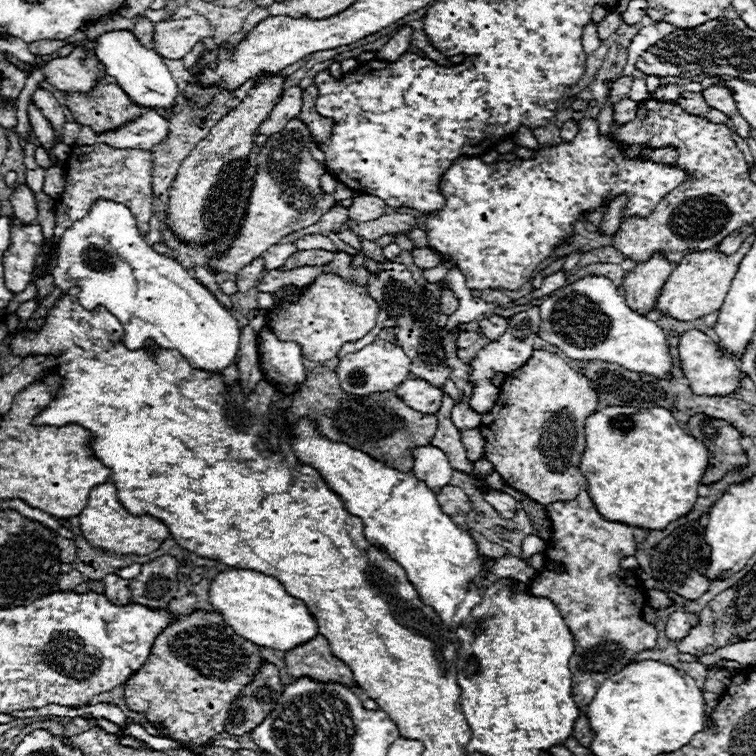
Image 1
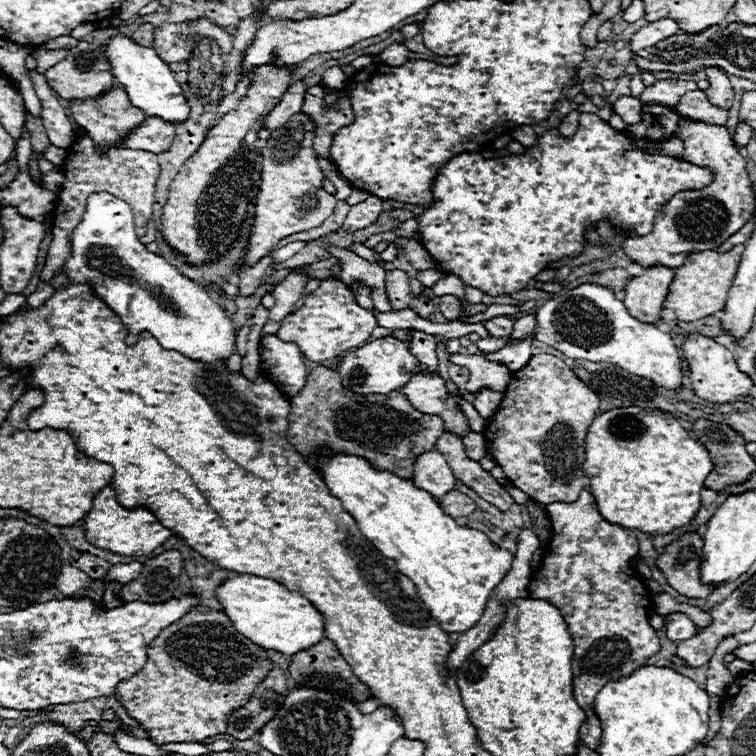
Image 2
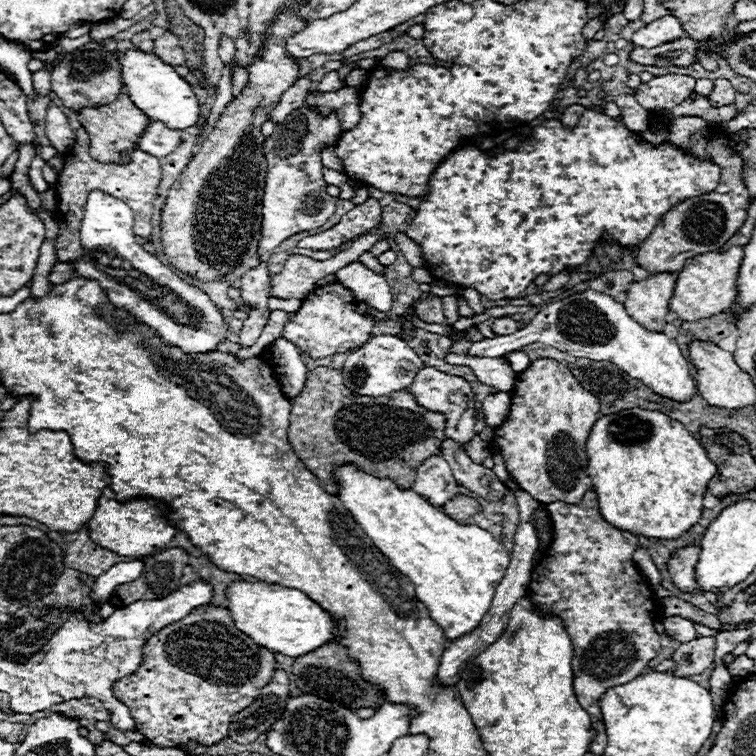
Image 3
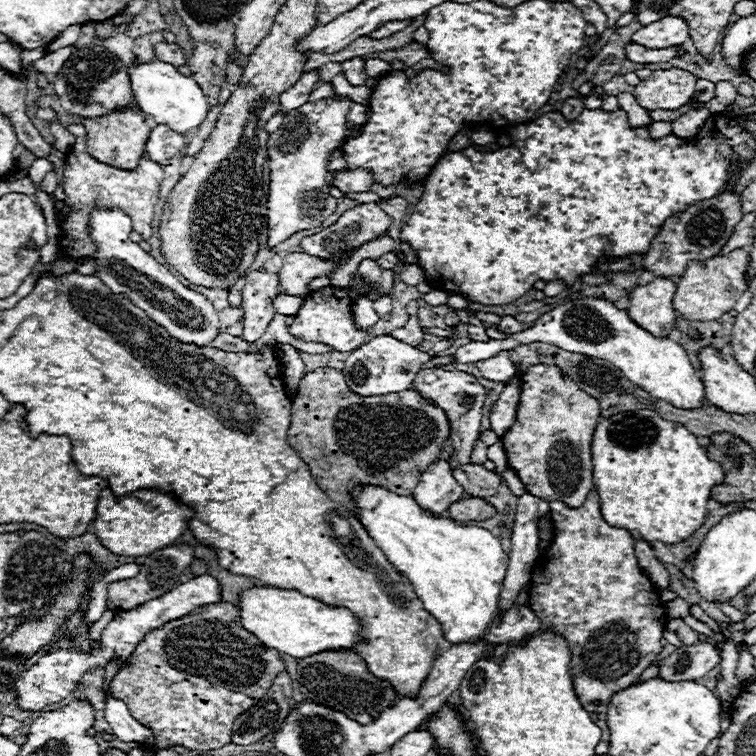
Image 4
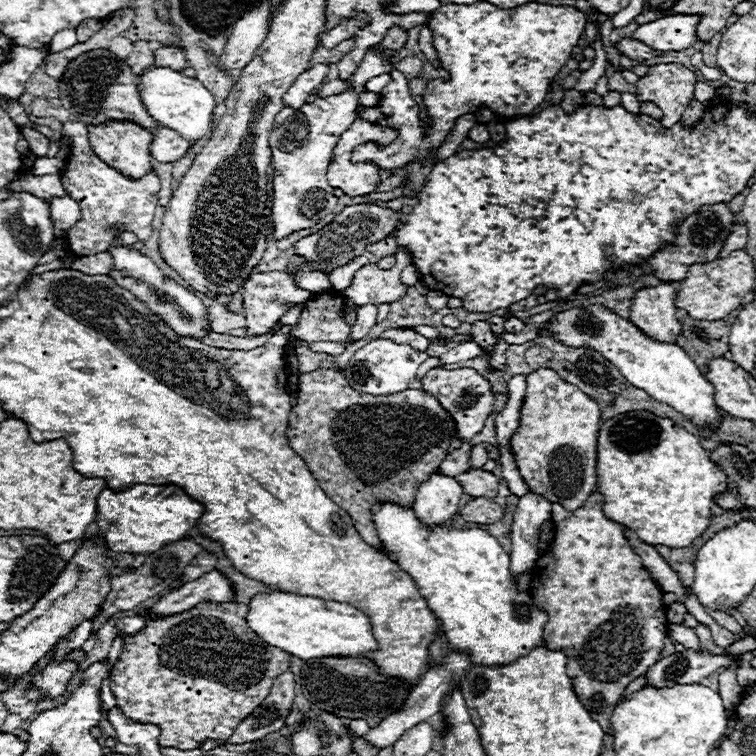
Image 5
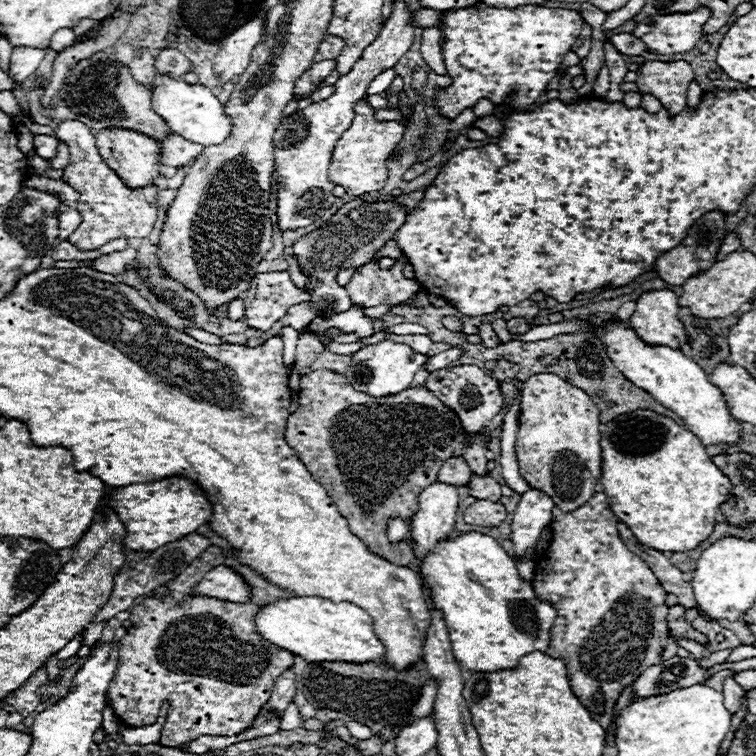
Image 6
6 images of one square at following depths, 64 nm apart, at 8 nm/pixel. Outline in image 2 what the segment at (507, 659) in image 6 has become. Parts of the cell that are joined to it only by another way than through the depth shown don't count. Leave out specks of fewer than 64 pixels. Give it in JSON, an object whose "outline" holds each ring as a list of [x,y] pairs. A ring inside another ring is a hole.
{"outline":[[[322,448],[318,454],[318,472],[322,474],[328,490],[342,500],[344,510],[358,520],[360,532],[386,558],[396,560],[402,572],[416,584],[420,600],[432,608],[432,616],[440,620],[440,626],[446,632],[466,632],[480,620],[492,590],[512,568],[514,556],[508,550],[494,546],[494,542],[490,542],[490,538],[486,538],[480,530],[458,526],[448,514],[442,512],[440,504],[428,496],[426,490],[414,486],[412,478],[404,480],[392,472],[380,472],[360,456],[330,454]]]}

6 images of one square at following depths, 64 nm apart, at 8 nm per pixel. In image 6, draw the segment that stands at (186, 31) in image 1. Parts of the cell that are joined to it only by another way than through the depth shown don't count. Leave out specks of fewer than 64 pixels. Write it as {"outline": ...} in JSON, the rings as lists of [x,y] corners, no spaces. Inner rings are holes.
{"outline":[[[164,48],[156,54],[156,70],[158,72],[170,72],[172,76],[182,76],[188,70],[192,70],[190,60],[176,48]]]}

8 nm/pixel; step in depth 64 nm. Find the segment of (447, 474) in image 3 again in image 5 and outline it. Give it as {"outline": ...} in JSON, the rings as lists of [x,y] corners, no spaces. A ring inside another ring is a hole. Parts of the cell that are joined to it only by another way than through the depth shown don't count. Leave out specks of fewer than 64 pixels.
{"outline":[[[436,470],[426,482],[418,486],[414,512],[426,524],[448,524],[458,512],[462,494],[462,486],[454,478]]]}

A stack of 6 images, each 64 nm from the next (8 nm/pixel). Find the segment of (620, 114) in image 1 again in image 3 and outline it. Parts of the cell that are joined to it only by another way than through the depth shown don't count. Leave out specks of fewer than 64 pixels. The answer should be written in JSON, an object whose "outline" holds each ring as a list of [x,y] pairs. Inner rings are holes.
{"outline":[[[620,94],[616,96],[616,106],[622,112],[622,120],[628,126],[628,130],[632,132],[642,132],[648,128],[648,120],[650,120],[650,112],[646,108],[642,108],[634,96],[630,94]]]}

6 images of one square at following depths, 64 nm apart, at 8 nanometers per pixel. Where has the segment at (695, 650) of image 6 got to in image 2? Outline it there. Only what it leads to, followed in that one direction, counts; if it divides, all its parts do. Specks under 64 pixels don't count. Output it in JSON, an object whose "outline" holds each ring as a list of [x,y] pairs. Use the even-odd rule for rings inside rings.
{"outline":[[[674,612],[674,614],[668,614],[666,616],[666,636],[670,640],[676,640],[676,642],[682,642],[682,640],[688,640],[692,634],[696,634],[696,626],[692,624],[692,620],[682,614],[682,612]]]}

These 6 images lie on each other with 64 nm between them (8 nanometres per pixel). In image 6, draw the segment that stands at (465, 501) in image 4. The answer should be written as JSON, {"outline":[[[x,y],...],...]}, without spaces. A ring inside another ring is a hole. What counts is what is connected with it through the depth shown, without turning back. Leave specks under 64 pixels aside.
{"outline":[[[476,500],[472,506],[464,510],[464,522],[478,526],[498,526],[506,518],[506,508],[500,502]]]}

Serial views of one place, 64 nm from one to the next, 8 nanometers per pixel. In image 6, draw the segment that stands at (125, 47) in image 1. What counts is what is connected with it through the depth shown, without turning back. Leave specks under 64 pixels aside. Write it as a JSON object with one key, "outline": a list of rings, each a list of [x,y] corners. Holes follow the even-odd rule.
{"outline":[[[158,74],[156,84],[150,86],[152,110],[168,124],[168,128],[182,138],[196,144],[220,144],[230,134],[230,118],[224,114],[224,106],[202,84],[188,84],[170,74]]]}

